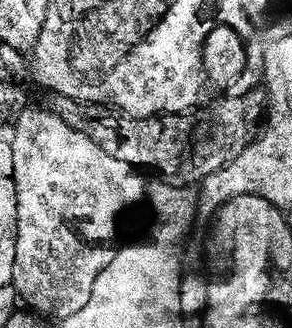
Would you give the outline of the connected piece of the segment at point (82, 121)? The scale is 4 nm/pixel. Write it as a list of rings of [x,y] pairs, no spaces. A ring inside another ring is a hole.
[[[259,86],[241,93],[241,97],[217,99],[194,113],[162,115],[127,115],[106,103],[77,101],[77,97],[54,93],[46,97],[48,110],[63,118],[72,129],[85,133],[110,156],[136,169],[148,167],[151,171],[159,171],[158,178],[172,185],[202,184],[204,179],[236,159],[260,134],[269,107],[268,95],[259,95]]]

